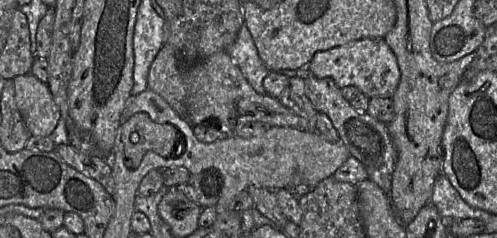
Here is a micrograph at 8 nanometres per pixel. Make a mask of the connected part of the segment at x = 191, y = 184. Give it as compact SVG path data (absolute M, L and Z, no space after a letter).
M208 169L196 175L190 175L187 182L176 186L190 201L202 208L214 207L217 204L222 187L222 175L216 169Z

